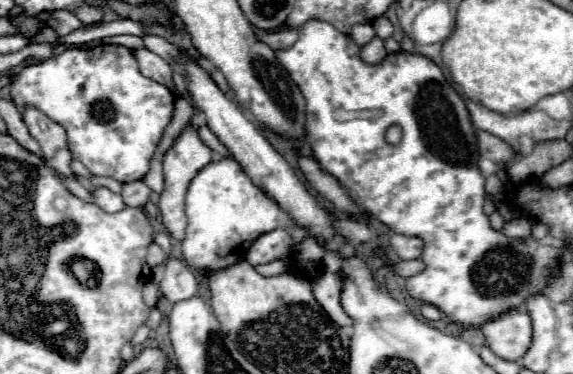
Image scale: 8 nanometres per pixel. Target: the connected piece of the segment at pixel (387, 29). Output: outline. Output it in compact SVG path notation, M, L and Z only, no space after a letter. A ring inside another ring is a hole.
M380 17L380 19L376 19L376 21L372 23L372 27L374 27L376 35L378 35L382 41L384 41L384 39L388 39L388 37L392 35L392 31L394 31L394 27L392 27L390 19L386 19L386 17Z

